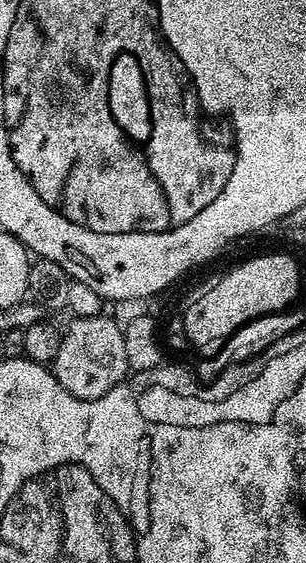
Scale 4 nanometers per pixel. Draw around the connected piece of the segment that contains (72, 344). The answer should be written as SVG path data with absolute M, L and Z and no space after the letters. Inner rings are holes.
M85 315L82 319L71 320L69 328L67 326L64 328L59 353L55 353L51 370L53 376L59 381L59 385L63 385L63 389L67 389L67 393L71 393L71 397L80 399L103 397L103 393L107 393L115 385L124 383L130 374L127 348L123 346L122 324L120 322L117 324L115 320L108 319L105 315Z

